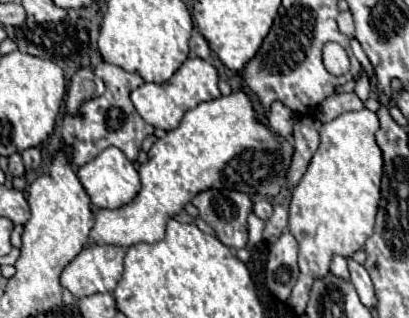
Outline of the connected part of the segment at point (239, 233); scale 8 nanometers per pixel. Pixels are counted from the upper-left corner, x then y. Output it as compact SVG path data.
M206 189L192 199L192 205L200 211L200 217L216 231L218 239L226 247L240 249L246 245L246 217L252 211L252 201L246 193L230 189Z

